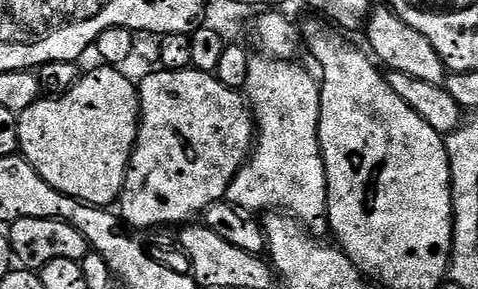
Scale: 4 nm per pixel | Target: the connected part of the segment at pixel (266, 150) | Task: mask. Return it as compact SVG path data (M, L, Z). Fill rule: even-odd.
M256 54L250 62L246 99L252 109L257 133L247 164L240 167L230 182L227 203L248 214L268 214L279 210L295 216L310 226L313 233L320 234L320 231L325 231L325 217L328 215L328 179L320 153L320 84L317 77L315 80L300 62L275 60L272 56Z

